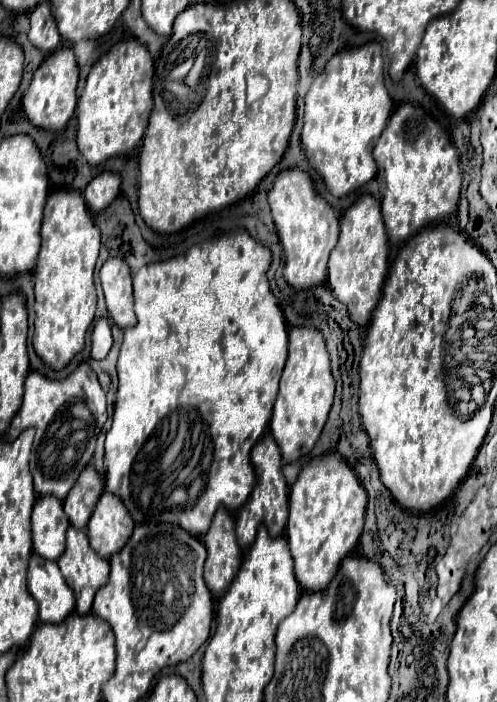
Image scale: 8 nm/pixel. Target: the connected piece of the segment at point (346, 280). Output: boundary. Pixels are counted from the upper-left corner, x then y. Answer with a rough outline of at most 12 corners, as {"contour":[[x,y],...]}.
{"contour":[[379,201],[341,217],[329,289],[365,327],[381,299],[389,243]]}

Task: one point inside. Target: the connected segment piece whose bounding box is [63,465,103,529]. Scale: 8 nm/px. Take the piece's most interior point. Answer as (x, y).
(79, 505)

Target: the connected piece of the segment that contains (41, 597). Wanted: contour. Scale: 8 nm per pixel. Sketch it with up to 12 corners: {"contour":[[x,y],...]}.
{"contour":[[31,555],[27,587],[41,623],[61,623],[75,595],[55,561]]}

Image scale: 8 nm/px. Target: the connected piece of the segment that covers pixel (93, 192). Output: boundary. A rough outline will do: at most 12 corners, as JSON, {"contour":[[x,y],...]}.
{"contour":[[105,171],[83,191],[93,213],[107,209],[119,195],[121,179]]}

